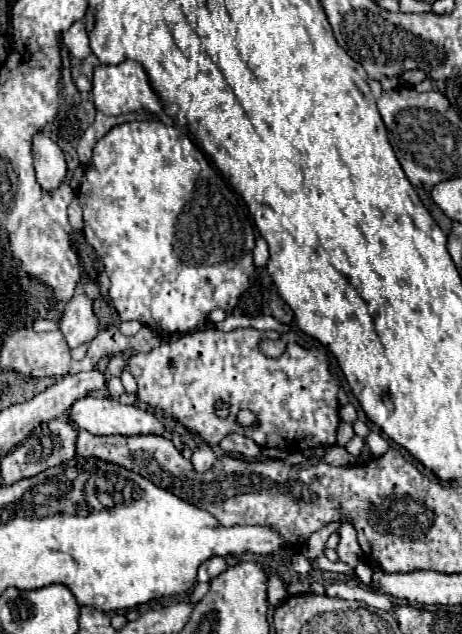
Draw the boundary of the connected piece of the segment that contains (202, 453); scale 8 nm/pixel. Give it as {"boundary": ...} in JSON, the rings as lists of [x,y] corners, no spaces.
{"boundary":[[[208,445],[196,447],[192,453],[192,463],[194,463],[196,471],[208,471],[208,467],[212,467],[214,461],[216,461],[216,455]]]}

